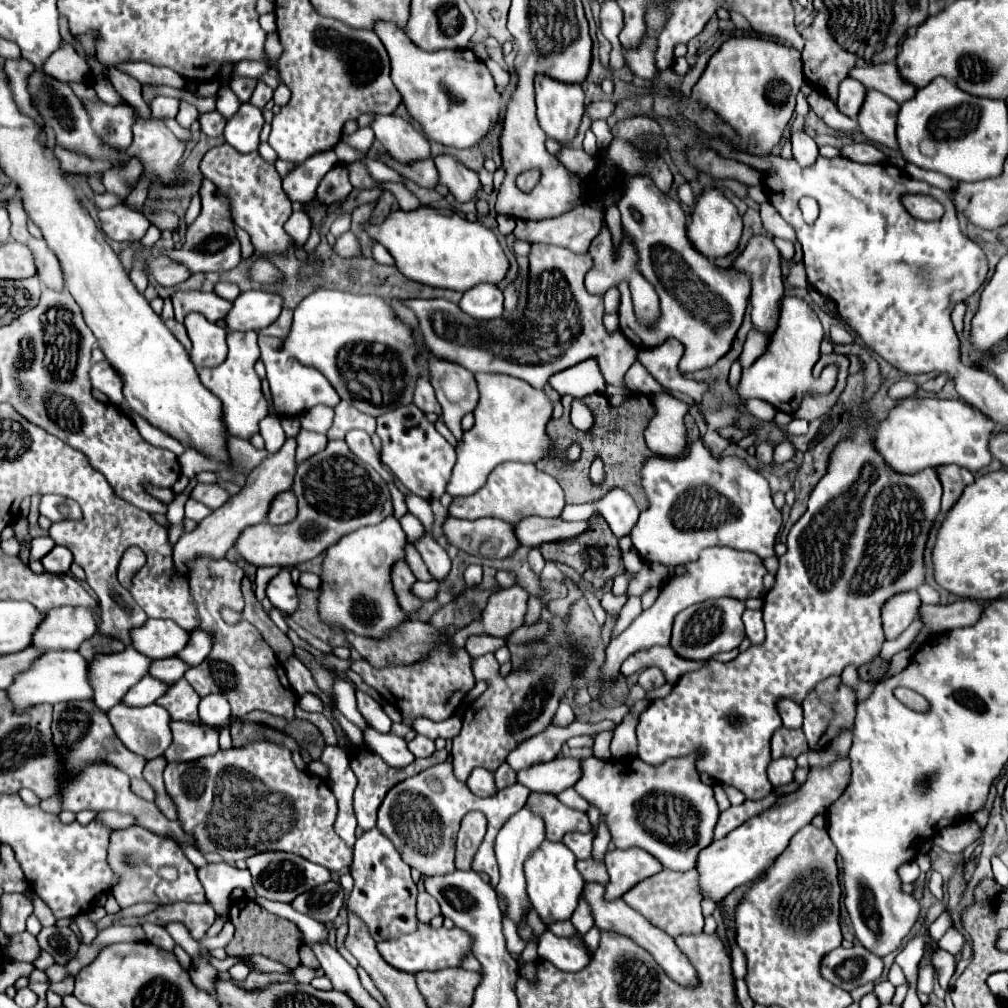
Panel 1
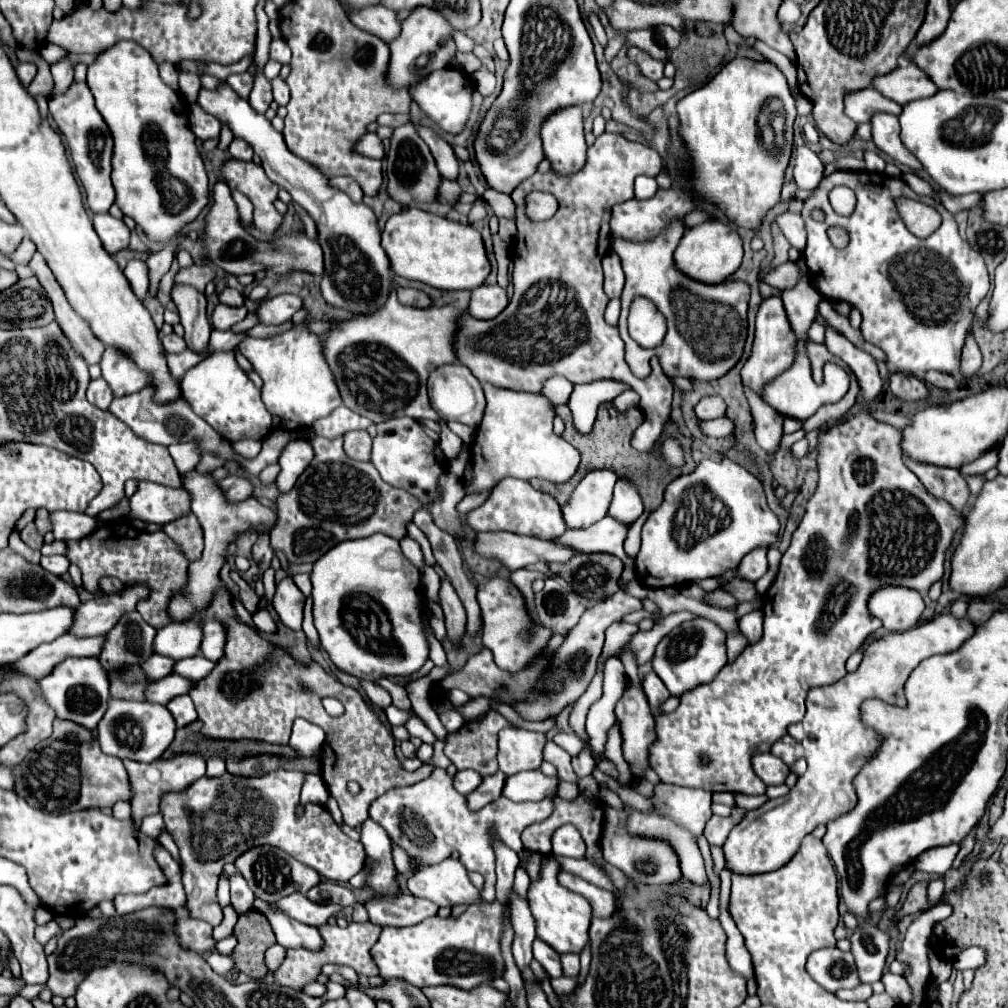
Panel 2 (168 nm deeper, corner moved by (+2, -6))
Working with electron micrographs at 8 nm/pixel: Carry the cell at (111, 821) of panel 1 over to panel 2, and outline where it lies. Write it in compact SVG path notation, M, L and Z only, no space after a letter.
M181 754L171 760L155 760L151 764L135 762L135 760L123 760L129 780L131 780L131 806L133 806L133 826L139 828L141 818L149 814L159 812L161 796L167 792L183 792L183 788L189 788L195 780L205 776L205 760L199 754Z

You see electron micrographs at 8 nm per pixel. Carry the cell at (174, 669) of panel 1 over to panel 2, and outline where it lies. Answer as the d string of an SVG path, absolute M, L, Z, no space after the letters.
M203 654L183 658L175 664L175 672L185 678L191 678L191 680L203 680L203 676L207 676L207 672L211 672L211 668L215 668L215 662L207 660Z

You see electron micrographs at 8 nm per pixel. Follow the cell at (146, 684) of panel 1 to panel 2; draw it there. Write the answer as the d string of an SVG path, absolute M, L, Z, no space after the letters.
M169 674L169 676L165 676L163 680L149 682L149 686L147 686L147 690L145 690L145 696L147 696L147 702L167 704L167 702L169 702L171 698L175 698L175 696L189 694L191 684L195 684L195 682L193 682L193 680L187 680L185 676Z

